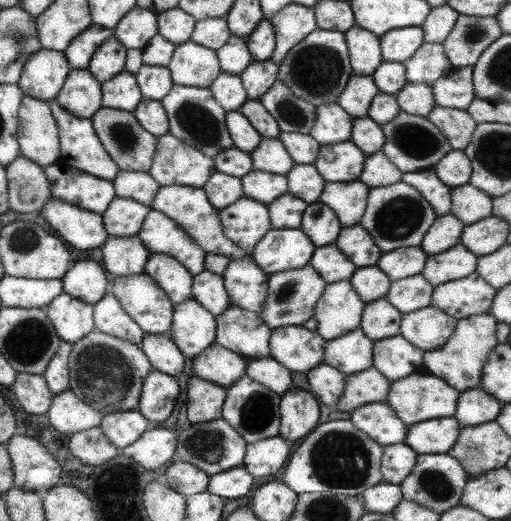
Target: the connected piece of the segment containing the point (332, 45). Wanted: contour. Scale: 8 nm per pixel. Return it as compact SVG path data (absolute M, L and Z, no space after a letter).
M317 28L288 50L277 66L276 79L293 95L317 107L335 103L351 75L344 33Z

